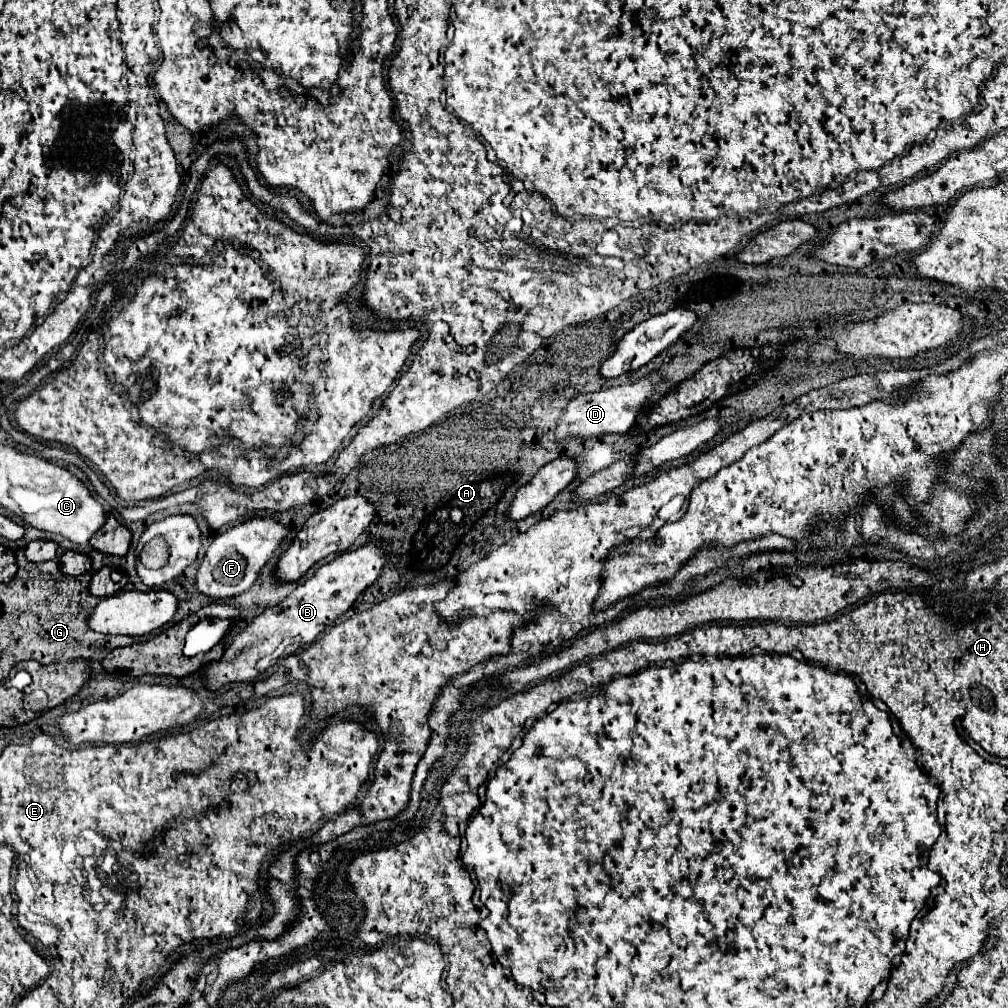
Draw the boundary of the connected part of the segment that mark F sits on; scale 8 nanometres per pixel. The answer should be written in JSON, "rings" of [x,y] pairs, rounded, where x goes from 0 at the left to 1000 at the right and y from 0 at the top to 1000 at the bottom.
{"rings":[[[250,514],[214,532],[208,544],[204,546],[200,560],[196,562],[194,567],[196,587],[216,595],[244,587],[254,577],[260,562],[266,558],[272,546],[282,538],[282,534],[284,534],[284,524],[270,514]]]}

